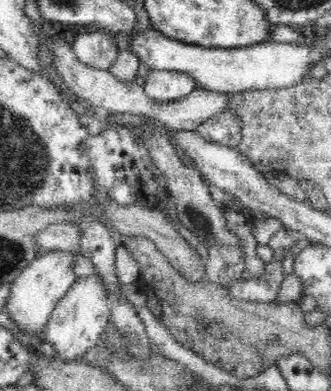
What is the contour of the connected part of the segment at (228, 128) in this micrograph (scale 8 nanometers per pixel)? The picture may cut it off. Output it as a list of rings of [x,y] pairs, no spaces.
[[[231,109],[208,117],[204,123],[198,125],[196,131],[210,143],[235,149],[238,148],[241,140],[239,115],[236,115]]]

